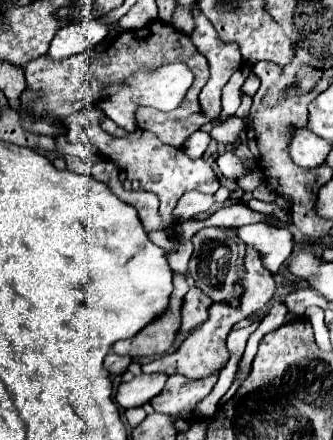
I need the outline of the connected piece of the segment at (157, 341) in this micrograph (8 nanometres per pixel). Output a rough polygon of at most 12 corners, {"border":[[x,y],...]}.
{"border":[[173,276],[171,306],[113,352],[131,358],[165,354],[181,326],[185,276]]}

